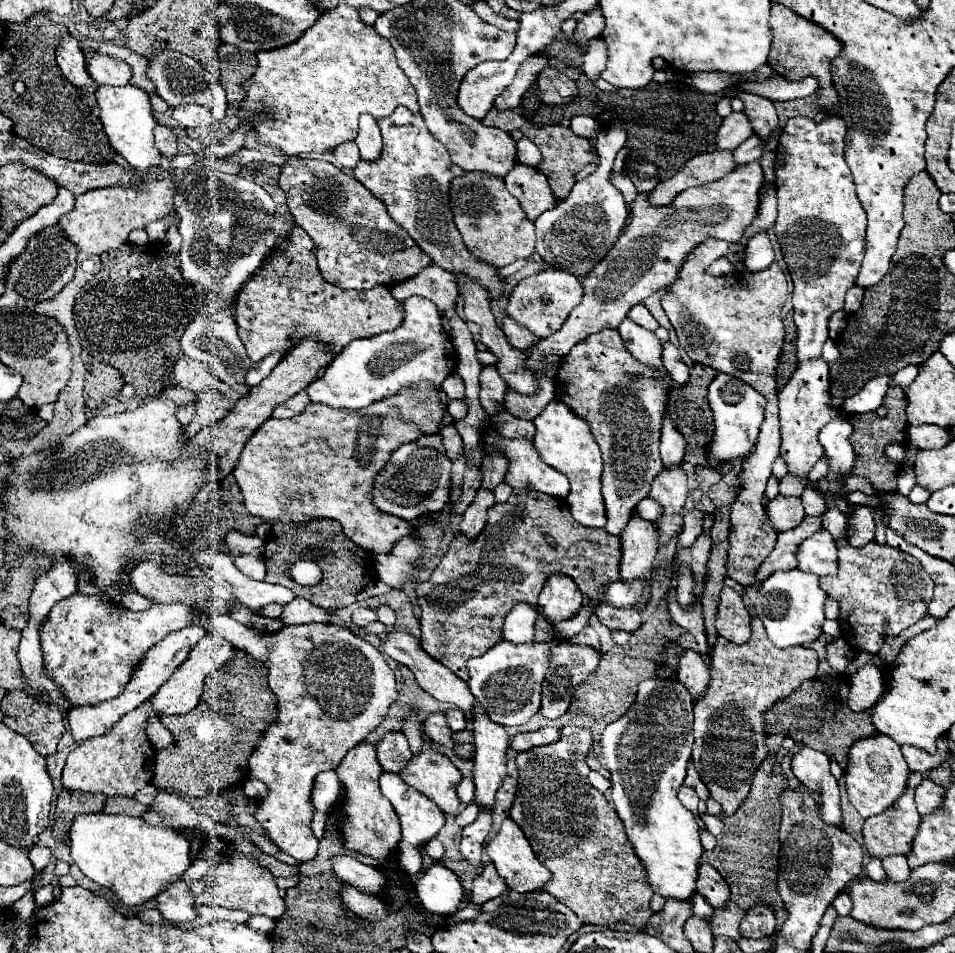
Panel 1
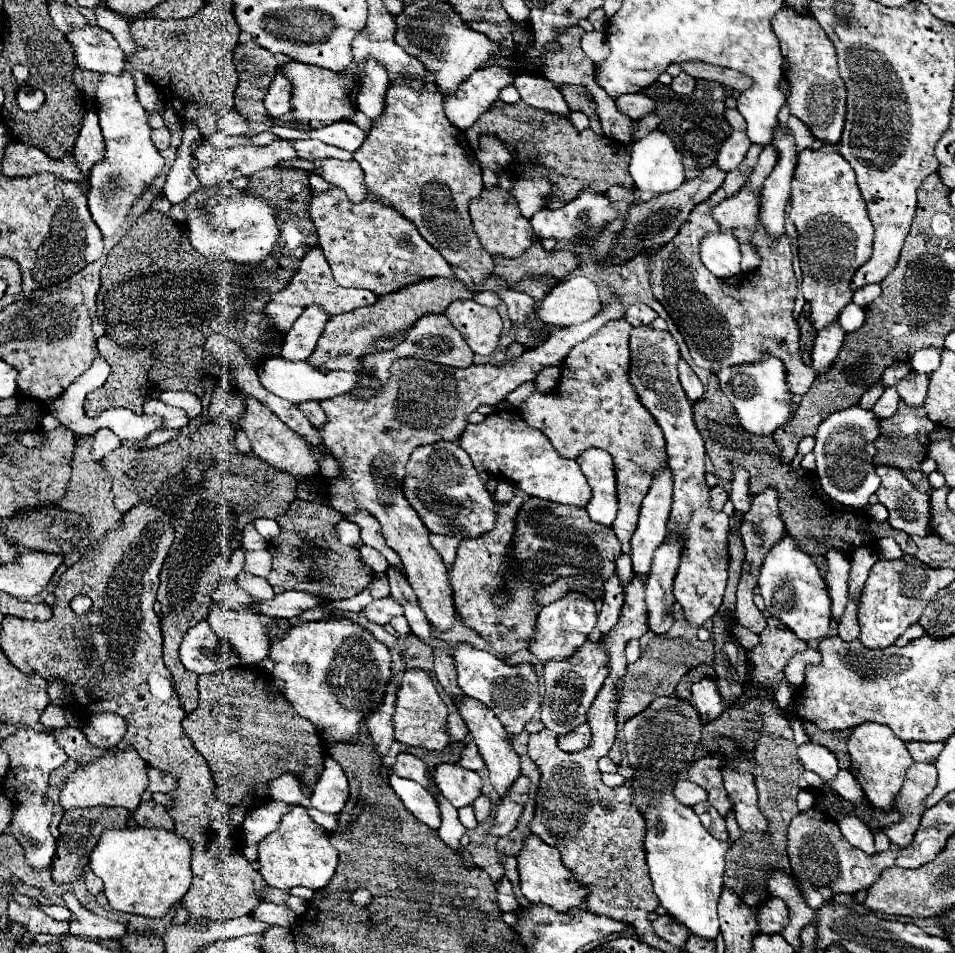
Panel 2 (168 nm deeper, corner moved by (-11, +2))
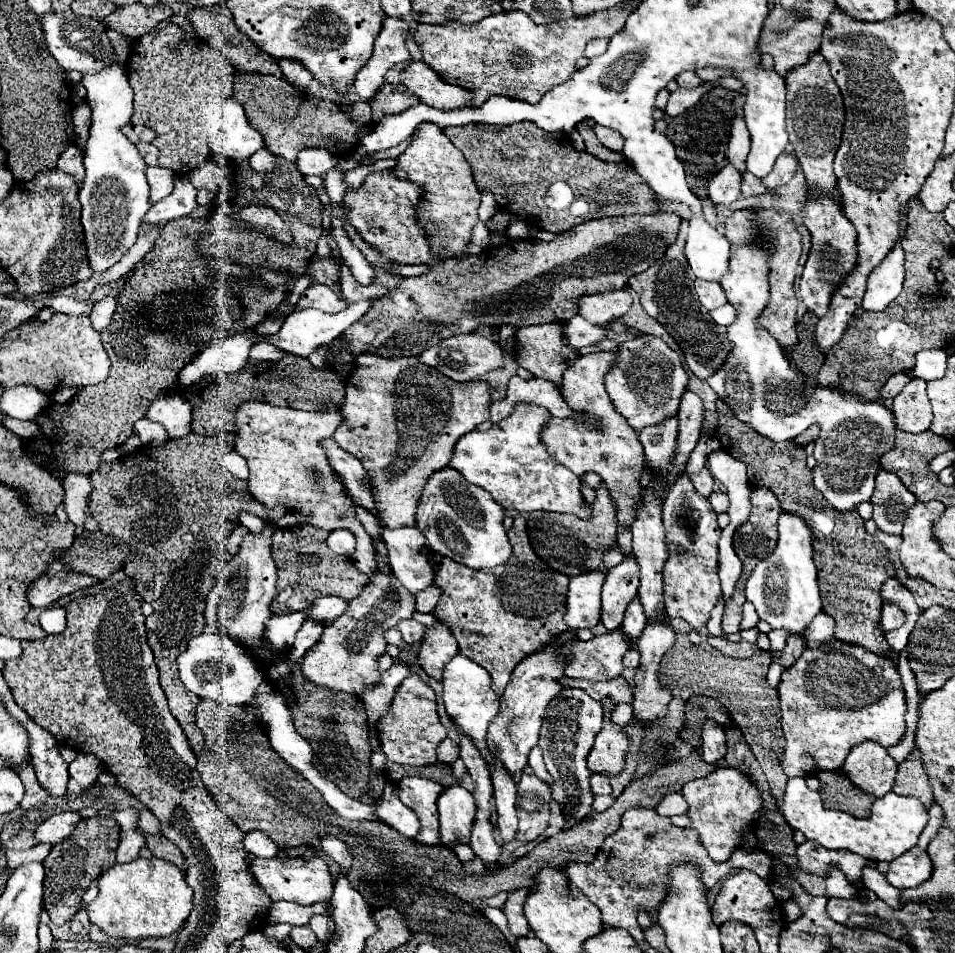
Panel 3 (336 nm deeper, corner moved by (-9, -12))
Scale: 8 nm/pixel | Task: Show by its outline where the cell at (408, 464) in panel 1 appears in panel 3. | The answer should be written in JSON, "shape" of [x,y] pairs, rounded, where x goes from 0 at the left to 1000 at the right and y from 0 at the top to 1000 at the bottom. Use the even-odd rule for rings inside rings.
{"shape":[[[475,491],[459,493],[446,506],[436,535],[436,552],[444,558],[457,581],[501,598],[528,592],[536,583],[526,546],[528,533],[519,529],[509,514],[488,506],[484,497],[475,495]]]}

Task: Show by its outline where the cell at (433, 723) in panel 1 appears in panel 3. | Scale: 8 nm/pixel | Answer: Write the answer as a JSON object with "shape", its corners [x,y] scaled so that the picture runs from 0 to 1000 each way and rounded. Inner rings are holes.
{"shape":[[[429,707],[415,724],[410,741],[402,753],[398,753],[396,776],[400,789],[408,800],[429,802],[429,804],[450,804],[457,802],[457,785],[467,774],[467,764],[463,762],[457,747],[454,724],[438,709]]]}

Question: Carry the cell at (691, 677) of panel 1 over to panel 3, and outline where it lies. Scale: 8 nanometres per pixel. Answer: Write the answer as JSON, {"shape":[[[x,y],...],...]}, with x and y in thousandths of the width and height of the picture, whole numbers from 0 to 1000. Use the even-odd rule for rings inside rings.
{"shape":[[[741,756],[737,760],[735,789],[741,802],[750,802],[760,793],[760,772],[758,772],[758,766],[748,760],[748,756]]]}

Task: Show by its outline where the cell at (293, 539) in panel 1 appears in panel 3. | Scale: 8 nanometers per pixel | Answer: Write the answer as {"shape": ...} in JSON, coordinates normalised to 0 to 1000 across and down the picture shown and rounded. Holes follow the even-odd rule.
{"shape":[[[316,552],[308,556],[289,556],[285,567],[285,583],[291,594],[291,623],[285,632],[287,644],[304,644],[323,638],[335,625],[358,625],[360,630],[373,627],[381,615],[383,604],[375,602],[375,596],[364,583],[354,583],[341,573],[343,558]]]}

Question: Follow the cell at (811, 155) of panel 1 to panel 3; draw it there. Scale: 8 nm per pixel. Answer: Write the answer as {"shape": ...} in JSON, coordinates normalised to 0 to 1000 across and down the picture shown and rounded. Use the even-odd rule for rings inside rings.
{"shape":[[[852,206],[852,212],[842,210],[842,222],[844,239],[850,246],[850,260],[838,292],[838,311],[840,317],[850,327],[854,327],[854,332],[863,332],[867,327],[869,308],[896,277],[896,241],[892,233],[888,233],[888,229],[882,225],[882,218],[875,212],[869,212],[865,206]]]}

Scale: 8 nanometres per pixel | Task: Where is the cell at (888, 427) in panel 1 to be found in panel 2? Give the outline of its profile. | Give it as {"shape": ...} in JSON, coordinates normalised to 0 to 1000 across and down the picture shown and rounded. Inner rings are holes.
{"shape":[[[942,420],[940,424],[940,432],[934,439],[921,441],[921,458],[915,462],[917,468],[917,489],[936,489],[942,495],[947,495],[947,499],[953,504],[953,508],[963,514],[963,516],[974,516],[974,508],[972,502],[963,495],[963,485],[970,481],[972,474],[972,453],[976,453],[978,449],[982,449],[980,445],[976,445],[968,432],[965,426],[951,426],[947,420]]]}

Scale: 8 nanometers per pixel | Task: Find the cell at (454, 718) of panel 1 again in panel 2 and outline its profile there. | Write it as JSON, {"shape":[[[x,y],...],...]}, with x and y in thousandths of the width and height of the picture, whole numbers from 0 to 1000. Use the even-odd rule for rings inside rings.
{"shape":[[[480,747],[469,751],[469,768],[471,768],[473,776],[486,776],[490,772],[490,764],[488,764],[488,760]]]}

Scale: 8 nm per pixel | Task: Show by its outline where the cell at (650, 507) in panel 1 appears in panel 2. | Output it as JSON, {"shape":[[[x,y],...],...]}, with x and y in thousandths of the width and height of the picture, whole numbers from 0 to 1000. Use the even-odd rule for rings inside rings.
{"shape":[[[691,497],[672,527],[668,554],[660,567],[664,602],[670,602],[672,607],[681,602],[685,575],[697,562],[702,529],[704,529],[704,502],[699,497]]]}

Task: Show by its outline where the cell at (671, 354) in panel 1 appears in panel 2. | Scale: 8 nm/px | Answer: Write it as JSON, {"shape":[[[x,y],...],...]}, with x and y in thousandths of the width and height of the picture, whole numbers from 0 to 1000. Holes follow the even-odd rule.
{"shape":[[[716,376],[710,378],[710,390],[712,390],[712,402],[714,407],[716,407],[716,411],[718,411],[718,416],[720,416],[720,420],[723,420],[723,422],[733,420],[735,413],[737,413],[735,401],[733,401],[731,395],[727,392],[727,388],[718,382]]]}

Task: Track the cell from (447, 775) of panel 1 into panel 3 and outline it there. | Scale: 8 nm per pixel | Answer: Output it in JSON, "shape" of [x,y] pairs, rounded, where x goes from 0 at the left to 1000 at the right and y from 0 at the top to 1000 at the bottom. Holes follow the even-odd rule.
{"shape":[[[471,825],[461,835],[461,886],[467,890],[475,890],[477,886],[490,886],[494,867],[498,858],[498,842],[496,835],[484,825]]]}

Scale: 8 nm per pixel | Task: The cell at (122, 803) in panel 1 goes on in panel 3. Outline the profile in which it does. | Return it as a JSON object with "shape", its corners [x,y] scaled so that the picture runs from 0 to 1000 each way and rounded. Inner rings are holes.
{"shape":[[[153,877],[153,888],[157,890],[157,894],[174,905],[180,905],[182,909],[186,909],[191,915],[195,915],[195,902],[191,898],[191,894],[186,892],[186,888],[182,888],[178,881],[174,881],[172,877]]]}

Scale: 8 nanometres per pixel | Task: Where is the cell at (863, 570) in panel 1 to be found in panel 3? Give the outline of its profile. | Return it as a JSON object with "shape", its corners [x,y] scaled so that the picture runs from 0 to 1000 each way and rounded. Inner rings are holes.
{"shape":[[[926,634],[924,636],[924,659],[926,659],[926,663],[930,663],[934,659],[942,659],[945,655],[947,655],[947,642],[936,634]]]}

